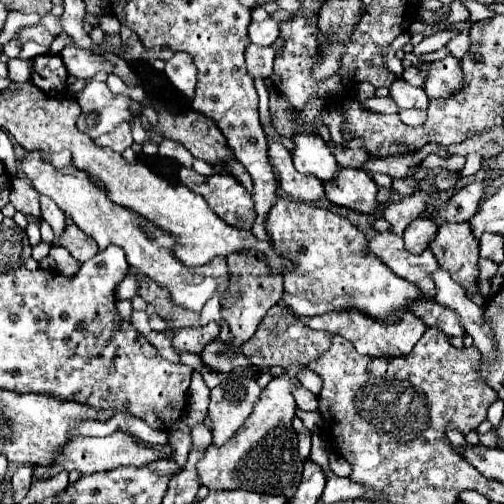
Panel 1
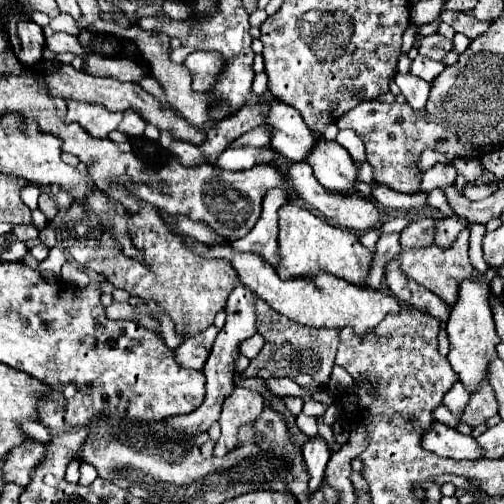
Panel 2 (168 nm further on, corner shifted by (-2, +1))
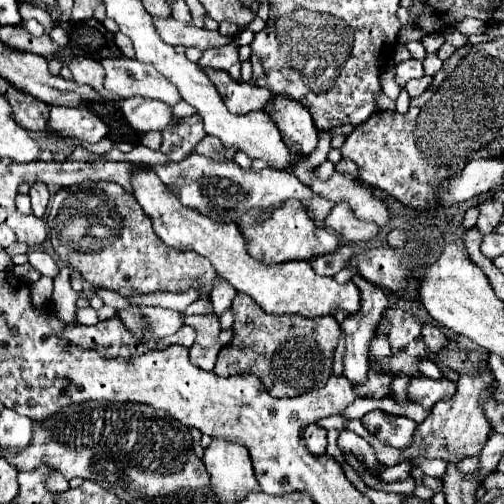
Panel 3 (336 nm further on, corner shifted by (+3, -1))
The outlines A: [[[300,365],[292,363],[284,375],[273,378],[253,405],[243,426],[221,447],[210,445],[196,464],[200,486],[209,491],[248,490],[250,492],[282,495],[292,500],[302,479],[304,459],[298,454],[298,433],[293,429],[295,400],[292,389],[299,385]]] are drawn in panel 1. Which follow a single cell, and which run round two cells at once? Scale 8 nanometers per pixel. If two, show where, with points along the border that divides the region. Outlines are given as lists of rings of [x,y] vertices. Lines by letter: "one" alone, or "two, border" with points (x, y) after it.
A: one

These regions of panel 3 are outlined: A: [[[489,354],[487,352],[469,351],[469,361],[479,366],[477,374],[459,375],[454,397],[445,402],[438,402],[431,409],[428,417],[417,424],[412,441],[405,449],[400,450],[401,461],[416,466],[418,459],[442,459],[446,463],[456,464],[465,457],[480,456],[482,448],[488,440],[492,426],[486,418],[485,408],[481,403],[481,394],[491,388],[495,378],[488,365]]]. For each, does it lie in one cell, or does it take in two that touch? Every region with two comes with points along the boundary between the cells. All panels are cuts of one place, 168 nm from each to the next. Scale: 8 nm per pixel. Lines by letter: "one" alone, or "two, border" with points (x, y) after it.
A: one

